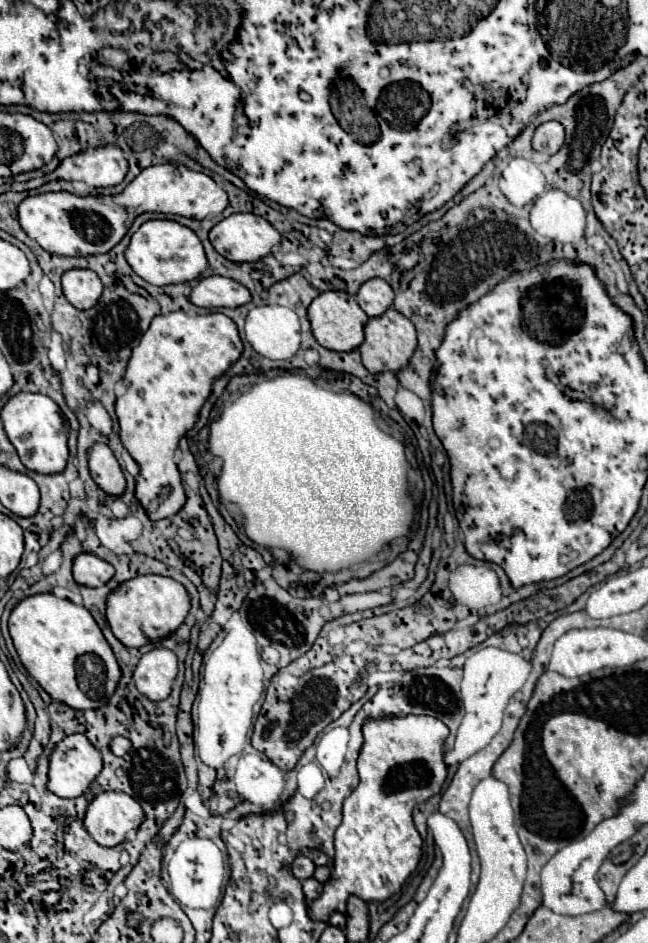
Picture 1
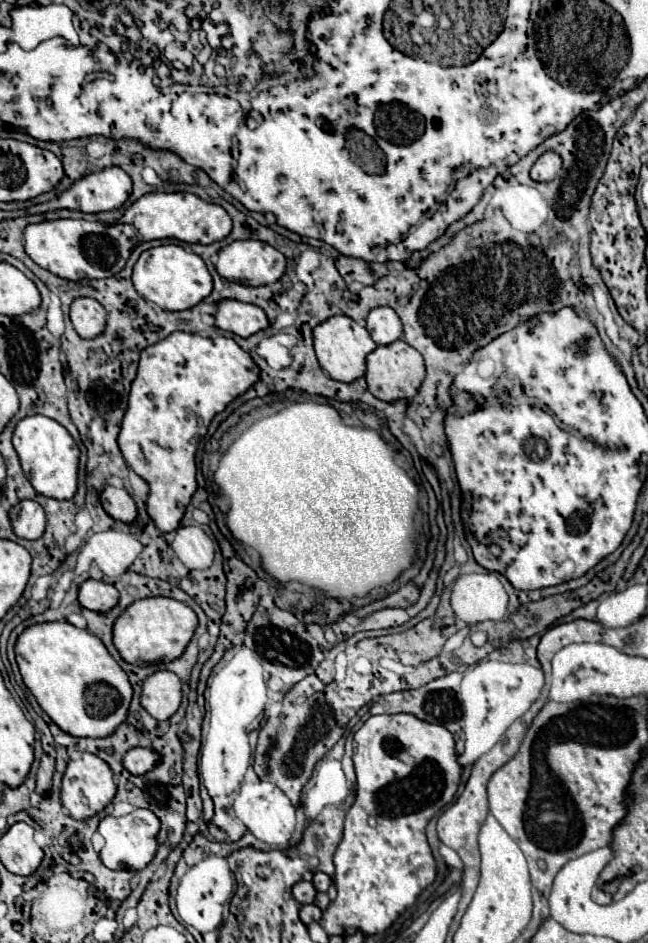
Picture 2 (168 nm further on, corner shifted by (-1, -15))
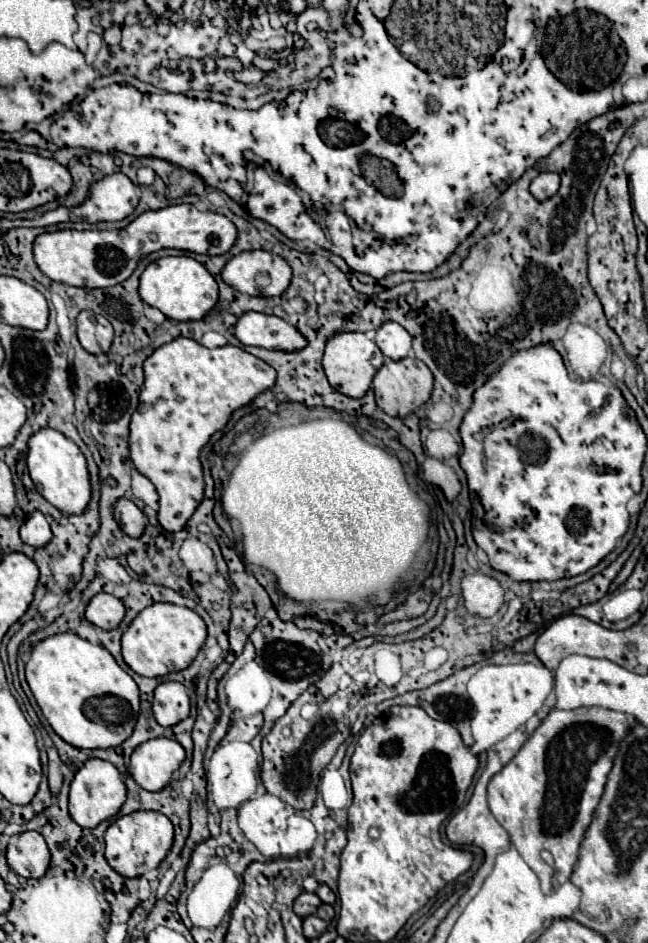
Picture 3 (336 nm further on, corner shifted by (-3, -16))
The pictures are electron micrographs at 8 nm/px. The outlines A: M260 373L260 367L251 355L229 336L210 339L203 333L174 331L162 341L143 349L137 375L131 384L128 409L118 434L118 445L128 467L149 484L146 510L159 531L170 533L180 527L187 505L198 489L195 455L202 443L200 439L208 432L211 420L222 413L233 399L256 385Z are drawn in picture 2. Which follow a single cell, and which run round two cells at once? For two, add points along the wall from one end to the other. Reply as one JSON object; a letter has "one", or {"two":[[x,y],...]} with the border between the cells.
{"A":"one"}

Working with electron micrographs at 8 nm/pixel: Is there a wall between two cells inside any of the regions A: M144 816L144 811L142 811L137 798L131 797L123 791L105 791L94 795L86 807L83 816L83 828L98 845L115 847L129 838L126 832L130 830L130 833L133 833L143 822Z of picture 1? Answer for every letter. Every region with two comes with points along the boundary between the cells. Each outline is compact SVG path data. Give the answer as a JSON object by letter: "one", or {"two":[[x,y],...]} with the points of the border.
{"A":"one"}

